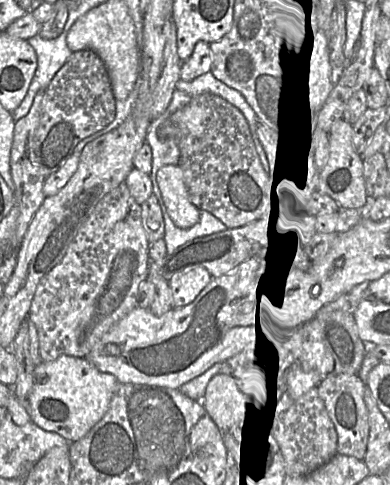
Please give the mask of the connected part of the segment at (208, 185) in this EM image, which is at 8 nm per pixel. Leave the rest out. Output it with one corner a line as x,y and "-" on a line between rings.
210,94
193,97
158,128
161,141
173,140
179,148
178,165
183,171
190,202
219,219
227,229
235,229
260,219
272,200
272,185
263,167
245,118
225,100

